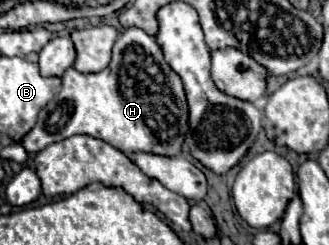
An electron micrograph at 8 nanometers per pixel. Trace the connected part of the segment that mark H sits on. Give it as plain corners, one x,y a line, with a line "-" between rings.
127,28
113,46
111,64
97,74
81,74
69,68
63,74
61,92
39,112
35,128
23,138
29,154
41,152
53,142
75,134
101,138
125,154
149,152
179,156
189,132
189,106
183,82
165,62
161,46
141,28

